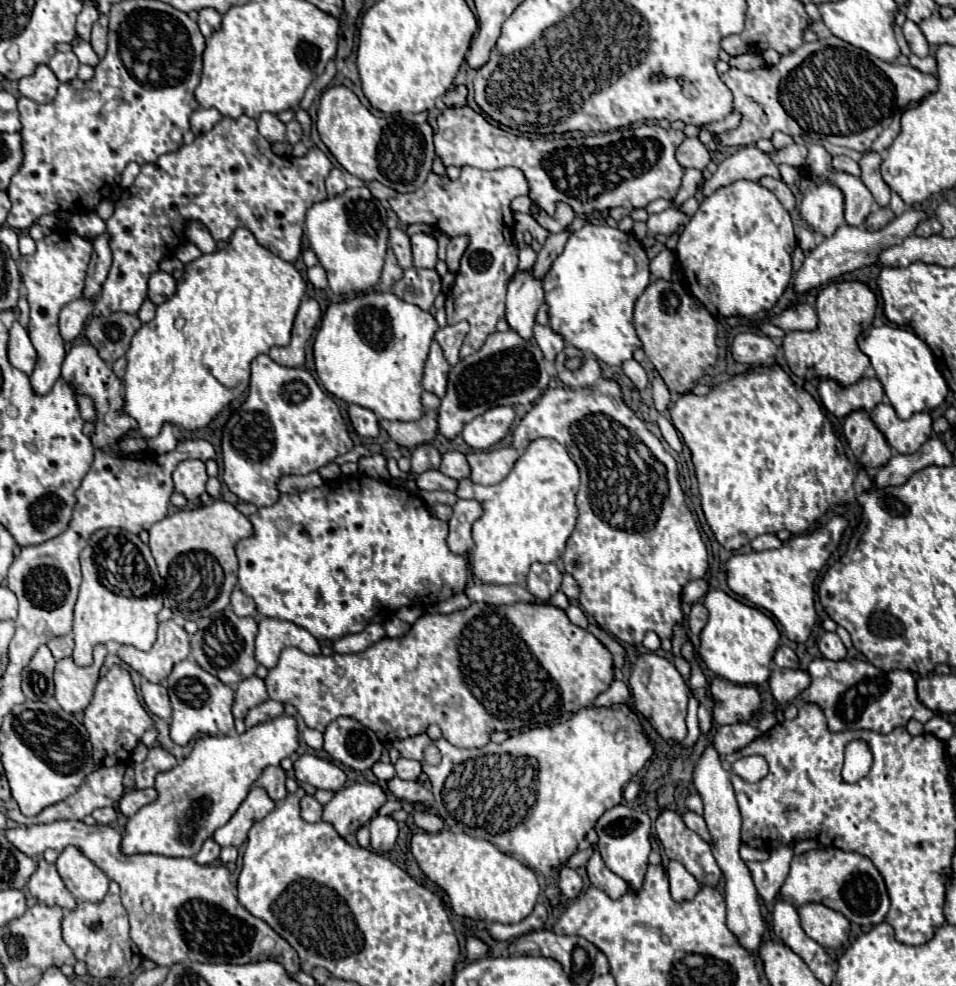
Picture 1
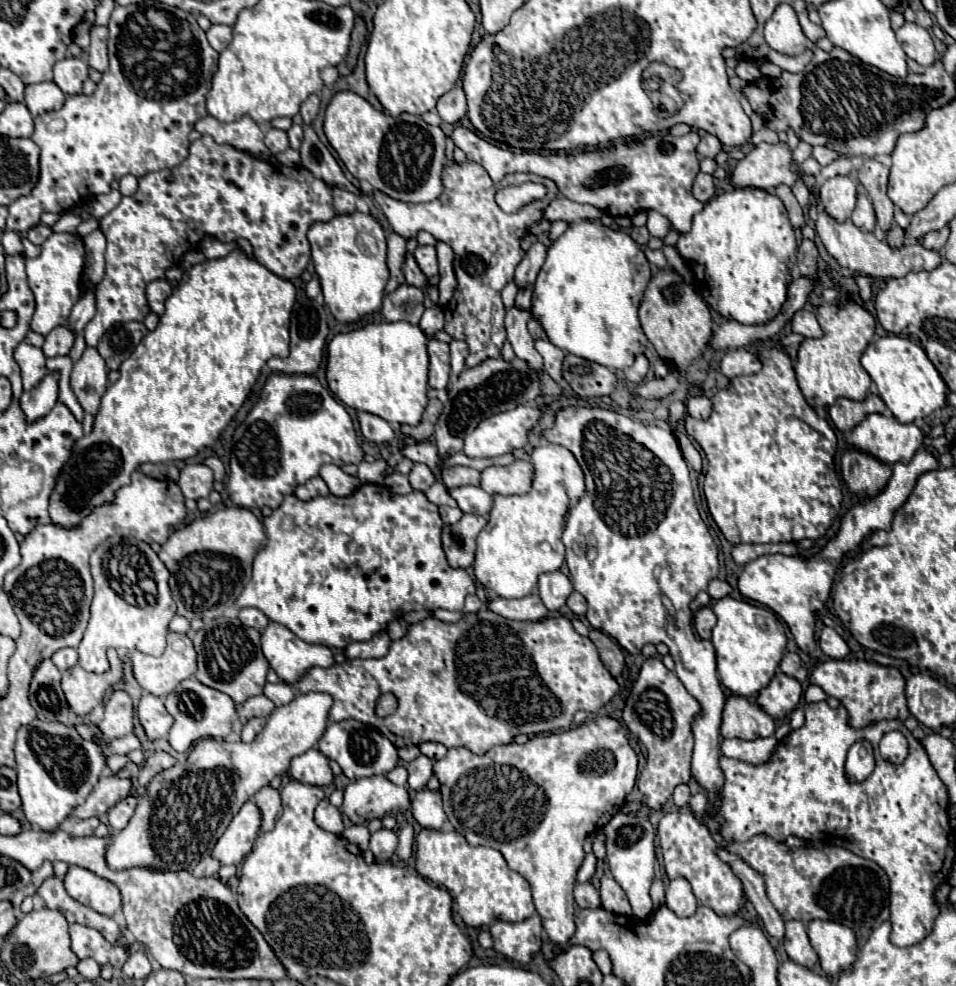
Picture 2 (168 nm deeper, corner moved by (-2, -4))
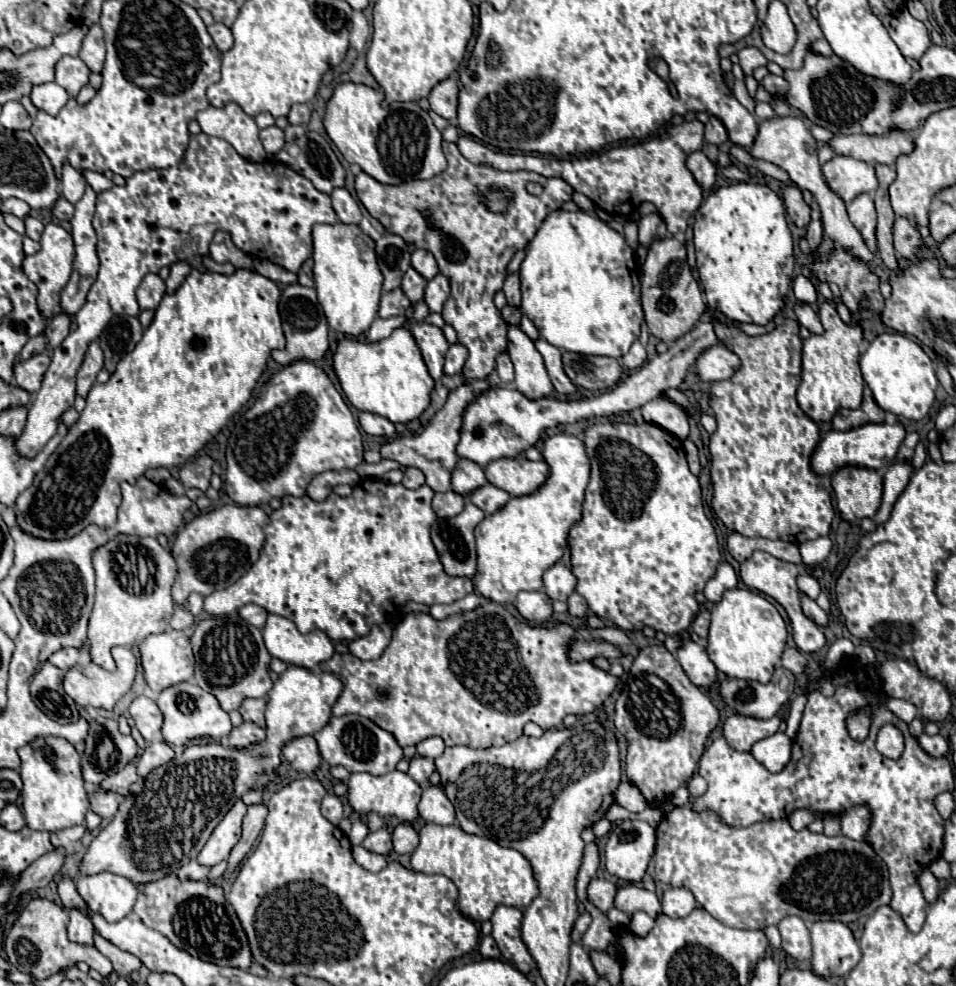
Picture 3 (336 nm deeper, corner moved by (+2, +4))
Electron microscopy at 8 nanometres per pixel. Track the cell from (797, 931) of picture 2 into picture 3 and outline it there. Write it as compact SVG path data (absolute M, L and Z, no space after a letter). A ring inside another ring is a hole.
M785 917L779 923L779 931L783 937L783 951L797 961L811 959L811 939L809 929L805 927L801 917Z

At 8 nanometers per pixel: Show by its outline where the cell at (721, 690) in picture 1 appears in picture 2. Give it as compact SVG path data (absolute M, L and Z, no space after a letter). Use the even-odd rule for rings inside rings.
M729 697L723 713L721 735L725 739L759 739L775 733L775 721L745 697Z

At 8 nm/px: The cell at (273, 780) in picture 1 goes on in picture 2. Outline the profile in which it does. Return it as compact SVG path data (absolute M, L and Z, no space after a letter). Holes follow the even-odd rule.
M265 787L255 793L255 805L261 811L261 829L259 831L271 831L273 825L277 823L277 817L281 815L281 799L279 791L273 787Z

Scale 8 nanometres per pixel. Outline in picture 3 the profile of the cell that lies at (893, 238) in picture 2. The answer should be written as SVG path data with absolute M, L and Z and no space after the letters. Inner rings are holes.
M895 217L893 245L897 253L903 255L905 259L915 259L915 251L921 247L921 237L917 229L905 217Z

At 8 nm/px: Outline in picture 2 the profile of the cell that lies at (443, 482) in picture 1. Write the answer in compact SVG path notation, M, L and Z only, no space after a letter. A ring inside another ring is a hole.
M467 485L467 487L449 489L449 493L453 495L453 499L457 501L463 513L475 513L475 515L487 517L493 507L493 495L485 493L481 487Z

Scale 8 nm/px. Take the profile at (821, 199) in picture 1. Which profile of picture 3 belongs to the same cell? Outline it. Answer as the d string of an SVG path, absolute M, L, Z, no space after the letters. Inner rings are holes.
M835 155L829 163L823 165L823 177L827 185L845 201L853 201L859 193L869 193L877 189L877 177L873 165L857 161L853 157Z

